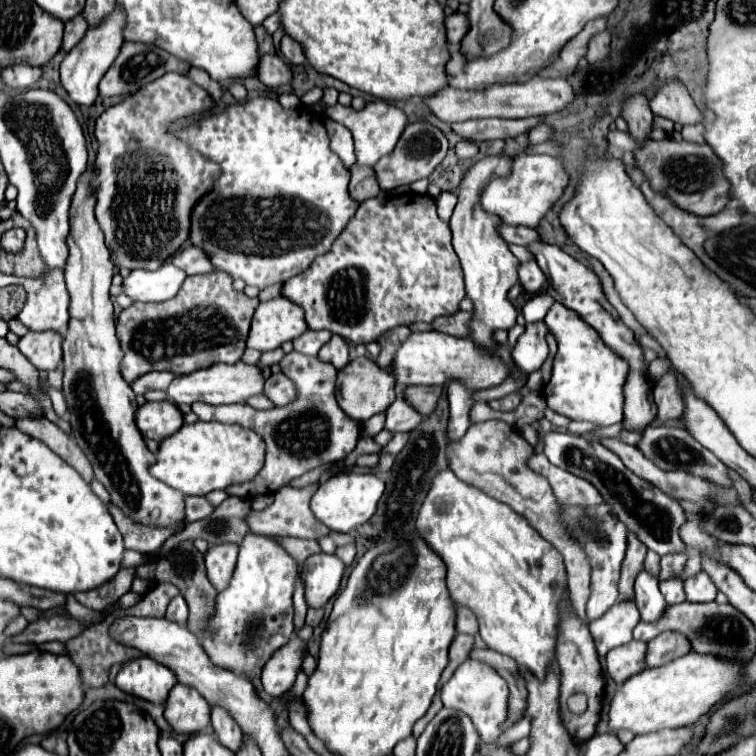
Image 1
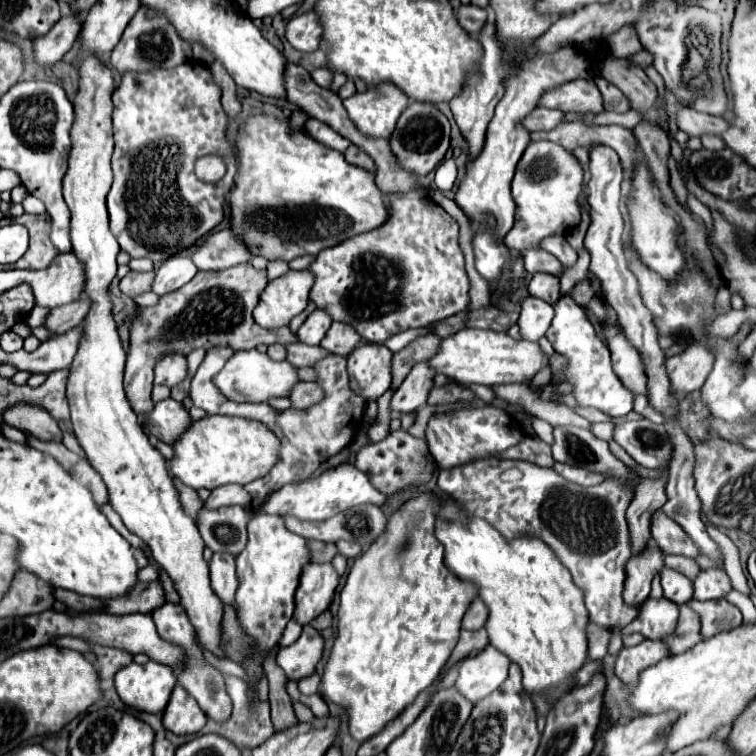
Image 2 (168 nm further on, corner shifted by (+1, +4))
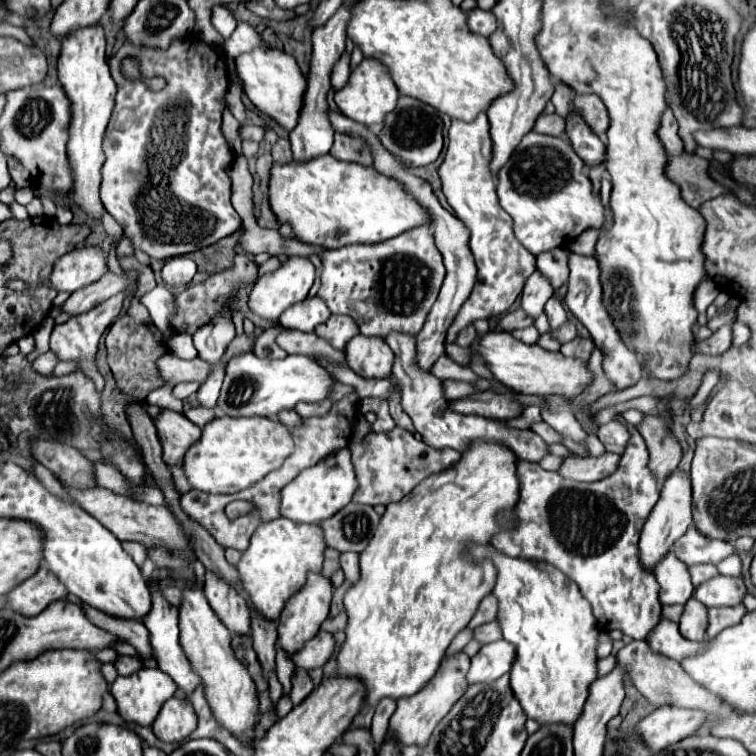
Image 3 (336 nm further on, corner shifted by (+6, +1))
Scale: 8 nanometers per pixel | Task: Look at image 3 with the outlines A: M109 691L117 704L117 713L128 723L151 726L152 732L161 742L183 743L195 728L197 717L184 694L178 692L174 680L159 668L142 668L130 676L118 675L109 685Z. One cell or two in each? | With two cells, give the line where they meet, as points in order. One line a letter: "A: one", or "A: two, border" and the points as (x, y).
A: two, border (178, 692), (161, 706), (151, 725)

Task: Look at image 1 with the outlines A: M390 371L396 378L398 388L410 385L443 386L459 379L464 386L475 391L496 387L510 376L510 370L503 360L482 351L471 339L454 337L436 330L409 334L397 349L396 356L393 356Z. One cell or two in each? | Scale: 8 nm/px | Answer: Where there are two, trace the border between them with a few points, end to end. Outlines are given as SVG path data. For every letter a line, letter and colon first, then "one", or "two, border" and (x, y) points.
A: one

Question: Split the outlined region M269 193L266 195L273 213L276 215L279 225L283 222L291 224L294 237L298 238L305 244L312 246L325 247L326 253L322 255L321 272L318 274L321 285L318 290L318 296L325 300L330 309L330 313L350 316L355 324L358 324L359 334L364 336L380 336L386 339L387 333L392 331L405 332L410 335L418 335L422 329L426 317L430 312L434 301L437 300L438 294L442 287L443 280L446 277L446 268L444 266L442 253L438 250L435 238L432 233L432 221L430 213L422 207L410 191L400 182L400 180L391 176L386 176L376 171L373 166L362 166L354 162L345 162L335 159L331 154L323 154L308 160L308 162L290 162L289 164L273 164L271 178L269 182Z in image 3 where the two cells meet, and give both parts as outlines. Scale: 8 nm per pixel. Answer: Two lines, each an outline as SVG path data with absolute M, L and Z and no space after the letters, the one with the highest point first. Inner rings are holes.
M330 153L308 162L290 162L284 165L274 163L269 183L266 200L279 225L283 222L290 223L294 237L312 246L338 249L351 244L378 244L414 228L431 228L433 221L427 209L422 207L422 203L410 194L400 180L381 174L373 166L335 159Z
M414 228L378 244L351 244L338 249L327 249L321 257L322 268L318 274L321 285L318 296L325 300L330 313L350 316L358 324L359 334L380 336L386 339L392 331L418 335L446 277L442 253L438 250L432 228Z

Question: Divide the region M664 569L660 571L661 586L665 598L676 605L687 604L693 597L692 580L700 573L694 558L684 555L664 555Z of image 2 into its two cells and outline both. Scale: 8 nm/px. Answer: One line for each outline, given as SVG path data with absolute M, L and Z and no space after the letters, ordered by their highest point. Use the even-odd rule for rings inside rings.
M664 555L663 563L664 568L673 569L691 580L695 580L695 577L700 573L700 567L695 559L684 555Z
M662 569L660 571L661 586L665 598L669 598L676 605L681 606L687 604L693 597L692 580L684 577L682 573L676 572L673 569Z

